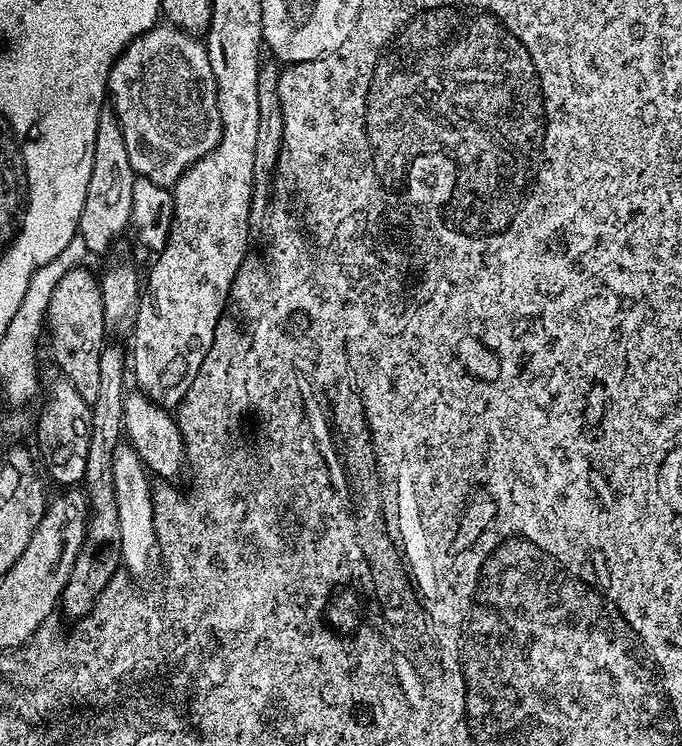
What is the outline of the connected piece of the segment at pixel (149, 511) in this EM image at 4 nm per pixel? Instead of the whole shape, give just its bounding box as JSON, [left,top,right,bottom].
[114,442,158,577]

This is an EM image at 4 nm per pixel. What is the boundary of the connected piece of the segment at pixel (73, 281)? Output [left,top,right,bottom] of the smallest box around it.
[45,266,107,406]

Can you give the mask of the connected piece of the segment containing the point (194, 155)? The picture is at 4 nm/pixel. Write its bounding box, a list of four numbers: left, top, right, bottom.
[107,22,222,189]

